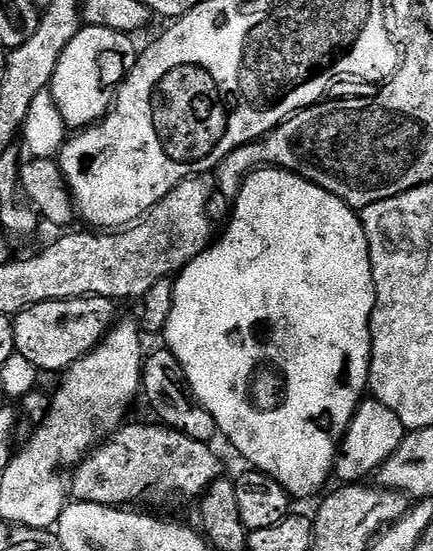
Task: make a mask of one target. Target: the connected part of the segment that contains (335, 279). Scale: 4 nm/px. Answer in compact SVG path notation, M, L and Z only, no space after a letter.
M264 165L252 171L243 180L243 187L233 201L233 207L235 212L231 215L231 224L228 225L223 240L219 244L216 242L208 246L188 267L178 272L173 293L173 313L169 313L165 332L165 347L173 353L173 357L177 357L177 361L181 361L181 369L185 369L185 377L189 377L189 385L197 401L201 401L201 405L205 405L205 409L213 413L219 426L219 435L235 446L235 451L241 458L248 459L251 462L248 464L254 470L264 471L266 475L273 477L273 481L280 483L288 495L296 500L307 499L315 494L318 496L324 490L322 487L326 485L327 478L332 478L343 435L369 391L375 282L367 234L356 208L350 207L333 193L313 185L308 179L302 179L295 172L284 171L281 167Z

